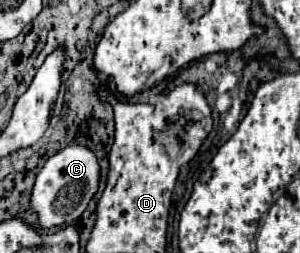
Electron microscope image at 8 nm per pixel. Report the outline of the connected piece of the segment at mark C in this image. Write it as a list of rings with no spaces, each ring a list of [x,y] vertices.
[[[68,145],[56,155],[52,155],[42,167],[42,171],[36,175],[36,183],[34,183],[32,199],[30,199],[32,209],[38,213],[40,227],[56,227],[66,223],[66,211],[68,211],[68,225],[74,223],[84,213],[92,197],[96,195],[98,183],[100,183],[98,157],[88,147]]]

